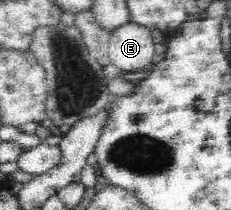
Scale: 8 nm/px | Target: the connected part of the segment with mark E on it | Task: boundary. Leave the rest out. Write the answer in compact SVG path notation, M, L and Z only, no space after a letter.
M130 22L112 32L108 54L111 63L124 73L138 72L152 62L154 46L150 30Z

